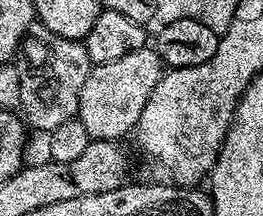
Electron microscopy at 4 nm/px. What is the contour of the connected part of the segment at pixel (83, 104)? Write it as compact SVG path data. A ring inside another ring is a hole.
M152 46L135 49L119 61L107 61L90 66L87 81L83 81L83 93L79 93L77 118L87 129L90 140L124 140L124 135L134 130L147 105L149 95L163 74L163 64Z

